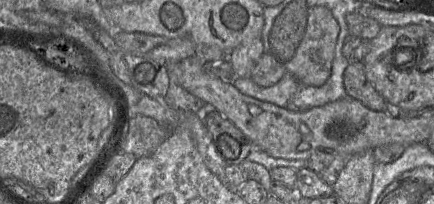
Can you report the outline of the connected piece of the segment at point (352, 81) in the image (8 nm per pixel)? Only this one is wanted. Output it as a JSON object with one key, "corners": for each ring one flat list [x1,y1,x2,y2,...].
{"corners":[[350,61,343,74,348,96,360,101,374,111,386,111,386,101,368,81,363,62]]}

